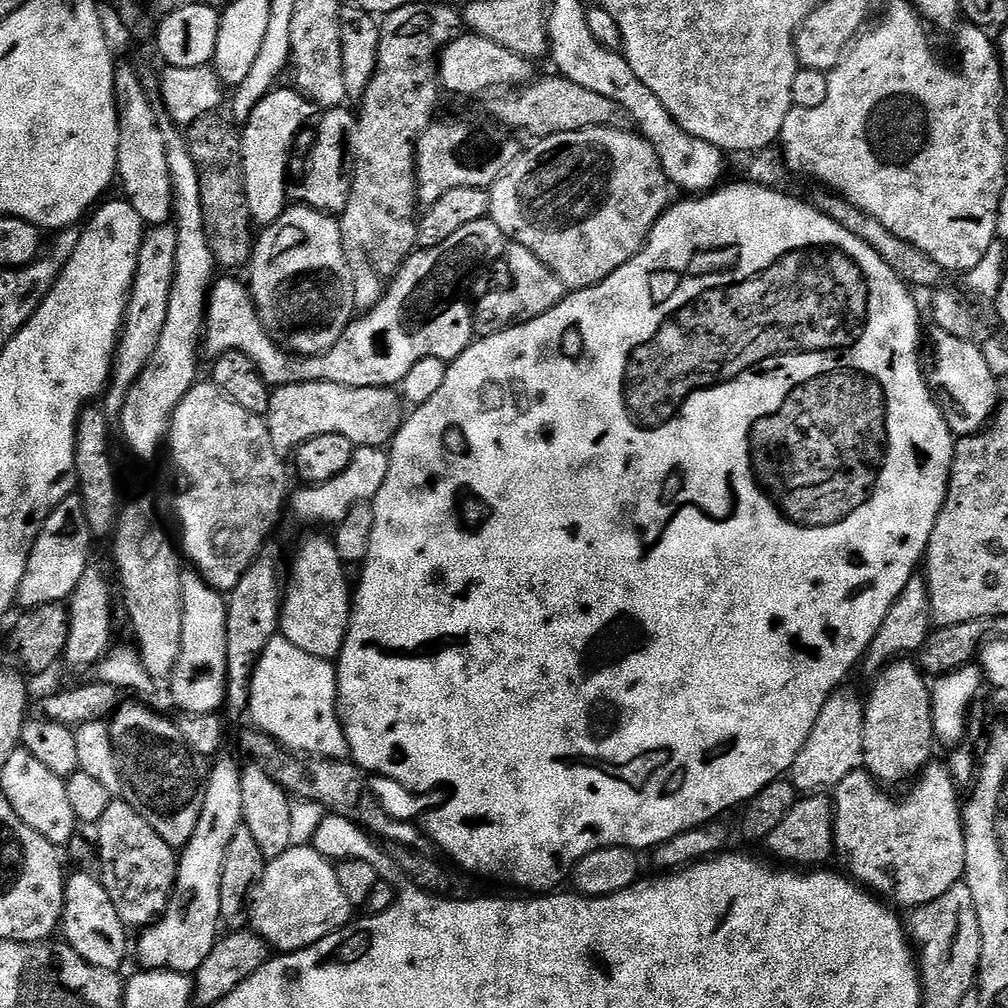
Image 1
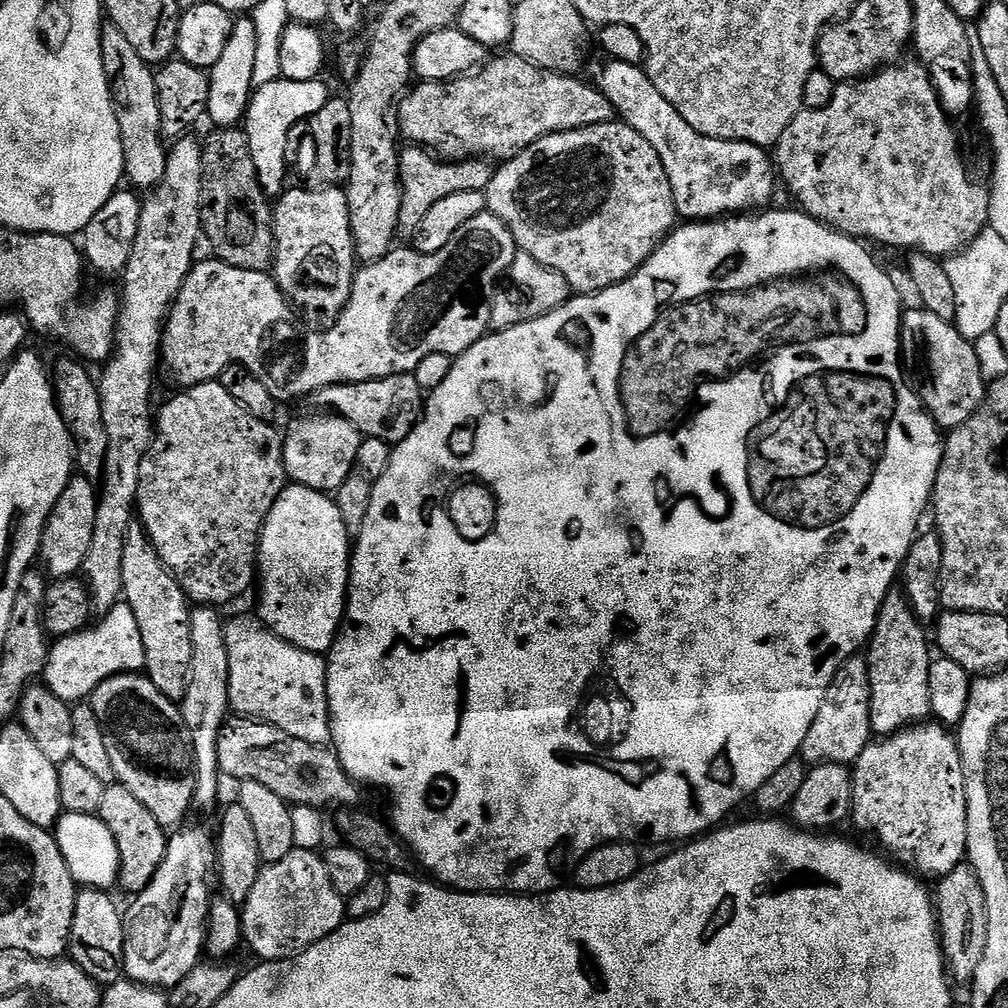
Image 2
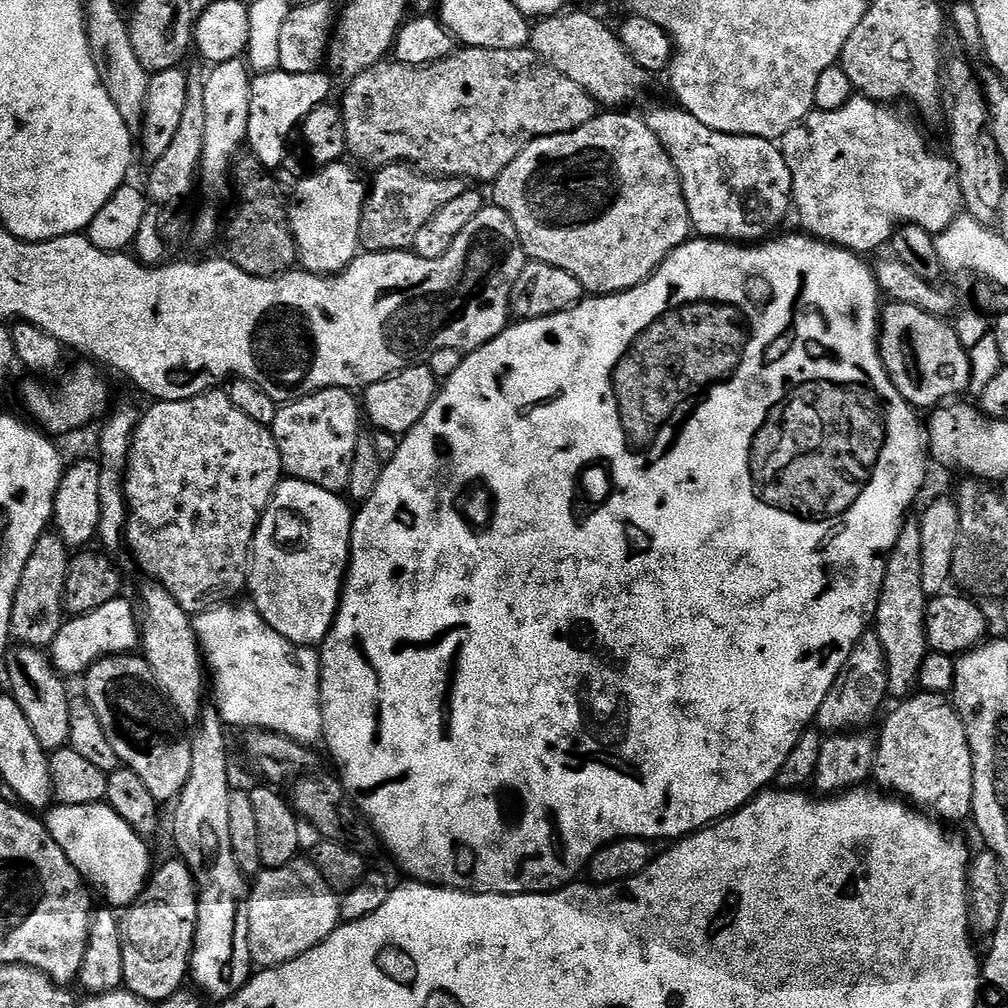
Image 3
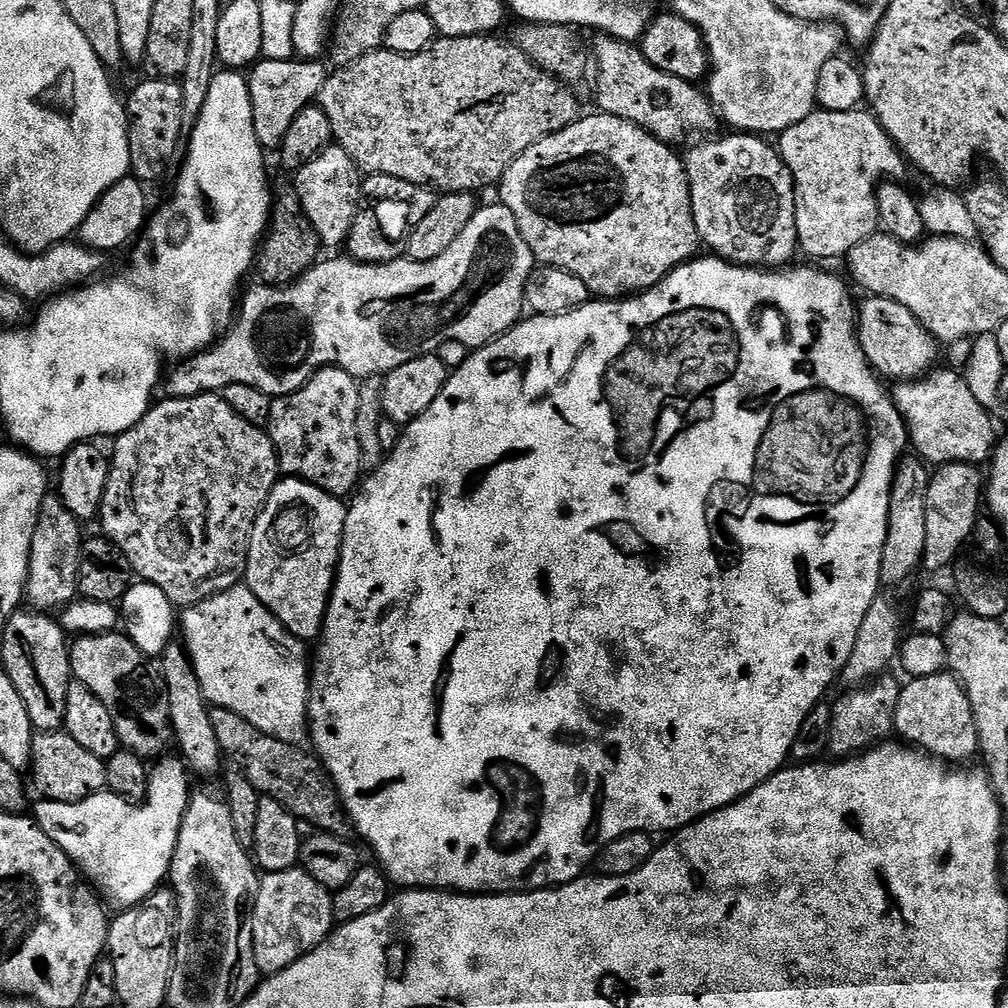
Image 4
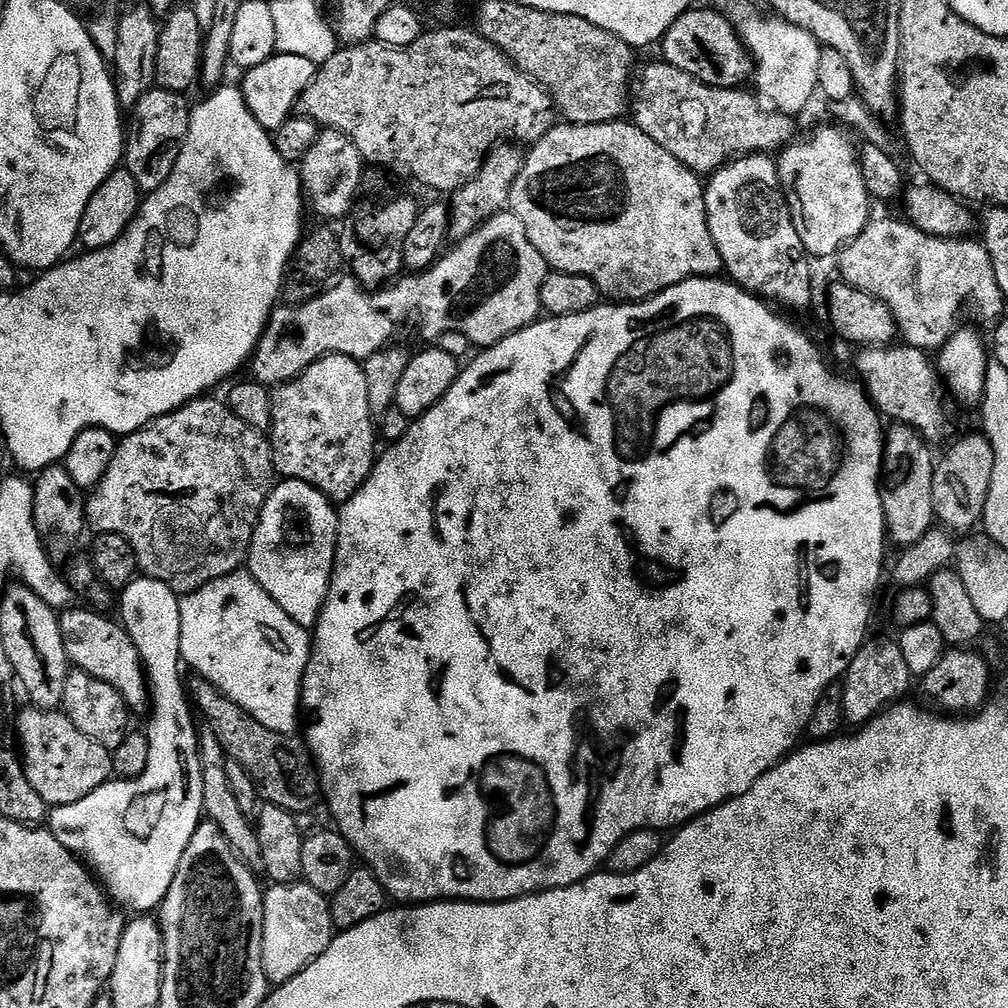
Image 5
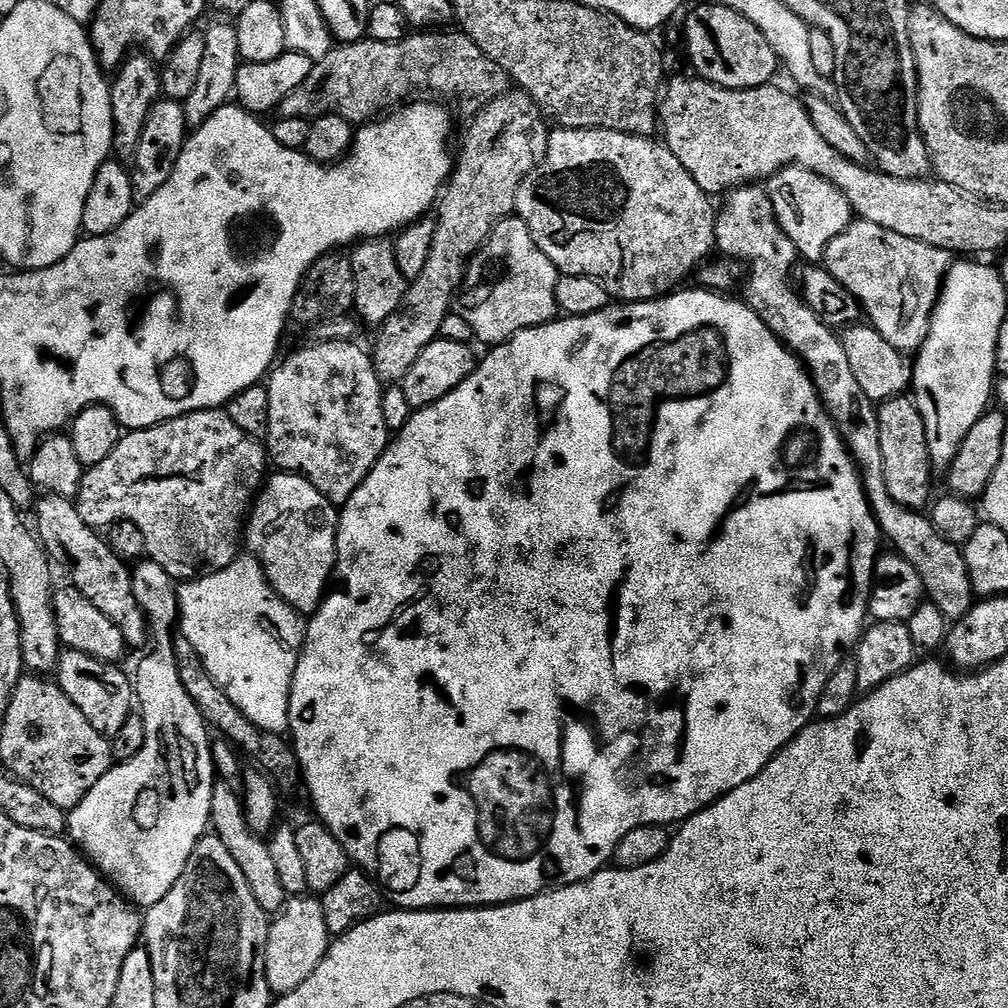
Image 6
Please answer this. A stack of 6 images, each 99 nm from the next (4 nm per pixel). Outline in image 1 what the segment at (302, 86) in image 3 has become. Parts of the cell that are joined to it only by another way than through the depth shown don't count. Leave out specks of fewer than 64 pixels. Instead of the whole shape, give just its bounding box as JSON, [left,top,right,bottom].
[240,86,314,225]

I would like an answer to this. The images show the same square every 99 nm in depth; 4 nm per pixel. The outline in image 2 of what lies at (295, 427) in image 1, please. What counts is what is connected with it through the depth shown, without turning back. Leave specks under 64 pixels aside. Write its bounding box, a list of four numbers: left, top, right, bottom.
[315,372,426,446]

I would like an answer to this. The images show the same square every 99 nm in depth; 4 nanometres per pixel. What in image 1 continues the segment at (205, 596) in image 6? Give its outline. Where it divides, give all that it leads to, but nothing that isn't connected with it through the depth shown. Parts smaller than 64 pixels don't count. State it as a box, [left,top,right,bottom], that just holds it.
[247,634,349,760]

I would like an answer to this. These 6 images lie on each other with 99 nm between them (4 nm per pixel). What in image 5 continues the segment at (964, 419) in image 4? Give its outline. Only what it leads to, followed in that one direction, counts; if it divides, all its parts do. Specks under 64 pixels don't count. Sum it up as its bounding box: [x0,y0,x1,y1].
[856,346,952,446]

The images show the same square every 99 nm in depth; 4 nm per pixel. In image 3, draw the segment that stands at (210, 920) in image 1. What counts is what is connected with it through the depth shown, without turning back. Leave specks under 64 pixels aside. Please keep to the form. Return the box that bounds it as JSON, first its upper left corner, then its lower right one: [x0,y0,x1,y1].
[120,858,198,1002]

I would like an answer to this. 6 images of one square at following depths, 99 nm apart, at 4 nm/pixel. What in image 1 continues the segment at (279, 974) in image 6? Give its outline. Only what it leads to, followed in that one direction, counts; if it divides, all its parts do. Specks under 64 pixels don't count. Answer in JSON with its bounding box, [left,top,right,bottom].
[250,846,354,954]

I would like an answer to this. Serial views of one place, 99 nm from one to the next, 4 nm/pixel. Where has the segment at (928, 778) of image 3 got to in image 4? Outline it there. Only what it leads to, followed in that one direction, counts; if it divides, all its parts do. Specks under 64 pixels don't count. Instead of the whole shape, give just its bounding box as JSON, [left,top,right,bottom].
[895,670,980,762]

